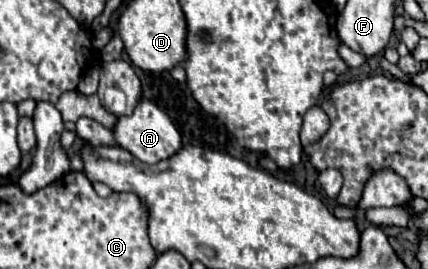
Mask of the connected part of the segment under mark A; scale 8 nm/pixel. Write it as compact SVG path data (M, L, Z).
M142 100L132 116L118 118L118 124L114 128L114 138L122 148L126 148L130 154L134 154L138 160L146 164L158 164L160 160L168 160L182 148L182 136L178 134L172 120L150 100Z

